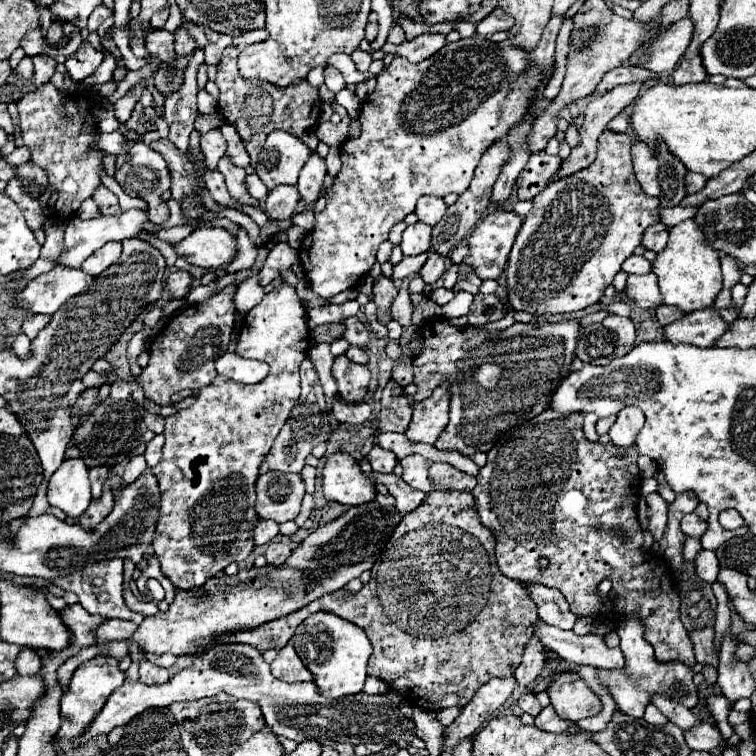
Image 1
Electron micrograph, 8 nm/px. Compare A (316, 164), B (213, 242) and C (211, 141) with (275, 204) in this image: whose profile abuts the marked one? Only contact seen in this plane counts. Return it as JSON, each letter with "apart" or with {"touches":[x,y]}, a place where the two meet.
{"A":{"touches":[298,191]},"B":"apart","C":"apart"}

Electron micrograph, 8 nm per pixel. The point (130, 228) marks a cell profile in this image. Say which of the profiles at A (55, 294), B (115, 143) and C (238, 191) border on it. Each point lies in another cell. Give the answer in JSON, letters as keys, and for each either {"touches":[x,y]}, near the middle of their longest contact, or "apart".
{"A":{"touches":[67,267]},"B":"apart","C":"apart"}

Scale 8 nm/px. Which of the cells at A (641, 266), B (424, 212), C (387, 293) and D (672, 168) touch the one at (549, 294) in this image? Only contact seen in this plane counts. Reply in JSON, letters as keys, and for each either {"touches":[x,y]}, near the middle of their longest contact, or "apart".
{"A":{"touches":[624,261]},"B":"apart","C":"apart","D":{"touches":[638,181]}}

